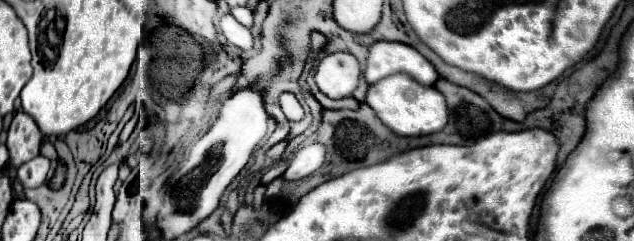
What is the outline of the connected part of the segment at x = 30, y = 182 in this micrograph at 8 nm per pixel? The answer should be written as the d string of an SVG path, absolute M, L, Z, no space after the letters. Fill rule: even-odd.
M37 156L37 158L29 160L29 162L25 162L25 164L17 170L17 178L23 182L25 188L37 188L37 186L45 184L49 168L51 168L49 158Z

